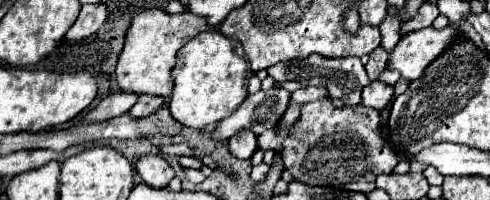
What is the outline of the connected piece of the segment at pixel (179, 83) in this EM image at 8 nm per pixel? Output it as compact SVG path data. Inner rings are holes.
M204 31L178 51L178 61L172 69L174 89L168 97L170 115L186 127L204 129L228 117L246 99L246 81L252 77L250 63L244 59L244 49L238 41L222 37L218 31Z

